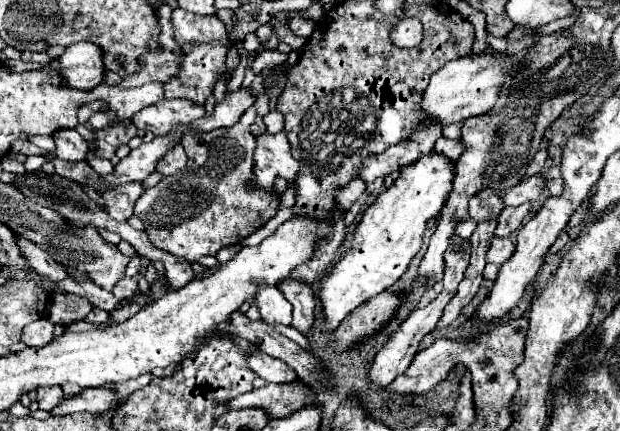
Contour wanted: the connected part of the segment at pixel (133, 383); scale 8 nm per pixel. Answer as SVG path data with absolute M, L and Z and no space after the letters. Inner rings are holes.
M143 374L143 376L135 378L135 380L127 380L127 382L123 382L123 384L113 384L113 386L105 386L105 388L111 388L111 390L115 390L119 396L127 398L127 396L133 394L135 390L147 386L151 380L153 380L153 374Z

